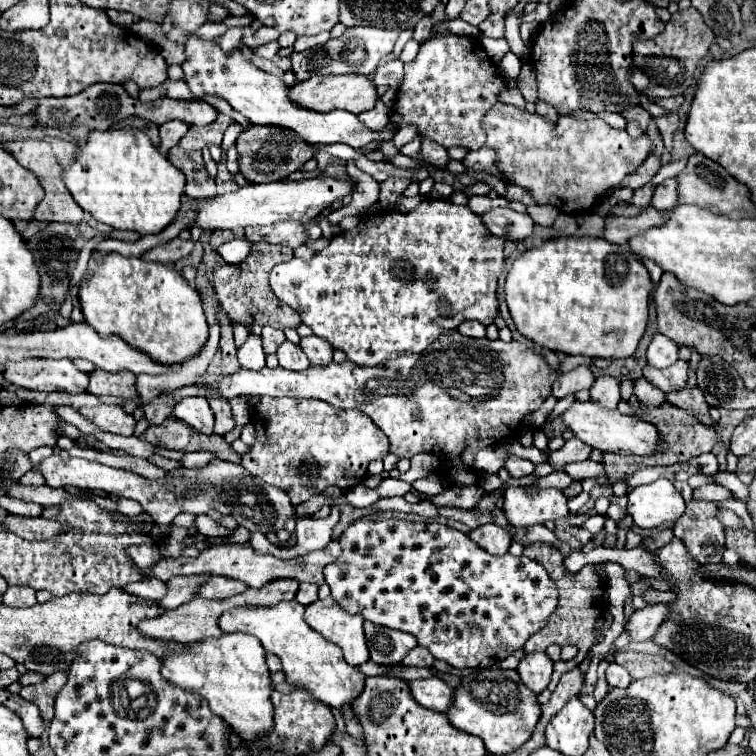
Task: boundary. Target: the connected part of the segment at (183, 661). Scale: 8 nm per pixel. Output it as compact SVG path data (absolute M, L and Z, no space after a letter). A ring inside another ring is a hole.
M227 633L219 639L185 643L177 651L161 657L161 677L169 683L203 697L211 711L217 713L245 741L263 735L273 725L273 705L269 695L271 673L265 663L265 649L251 635Z

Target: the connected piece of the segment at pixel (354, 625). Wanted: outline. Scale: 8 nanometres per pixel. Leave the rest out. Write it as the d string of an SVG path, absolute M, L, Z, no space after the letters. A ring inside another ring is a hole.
M315 601L305 607L305 621L327 641L343 649L345 661L353 667L369 661L369 649L363 633L363 617L351 617L333 601Z

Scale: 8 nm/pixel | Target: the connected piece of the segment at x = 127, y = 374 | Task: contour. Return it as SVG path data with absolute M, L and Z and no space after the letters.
M95 369L89 373L91 383L87 387L89 393L95 395L113 395L121 399L135 399L135 375L131 371L117 371L117 373L107 373L101 369Z

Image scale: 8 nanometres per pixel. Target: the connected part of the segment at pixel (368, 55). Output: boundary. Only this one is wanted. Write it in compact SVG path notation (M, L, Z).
M347 27L347 31L339 39L329 39L323 47L313 47L301 53L293 53L293 73L299 81L309 79L311 75L339 75L339 73L375 73L379 61L393 51L399 33L393 29L379 27Z

